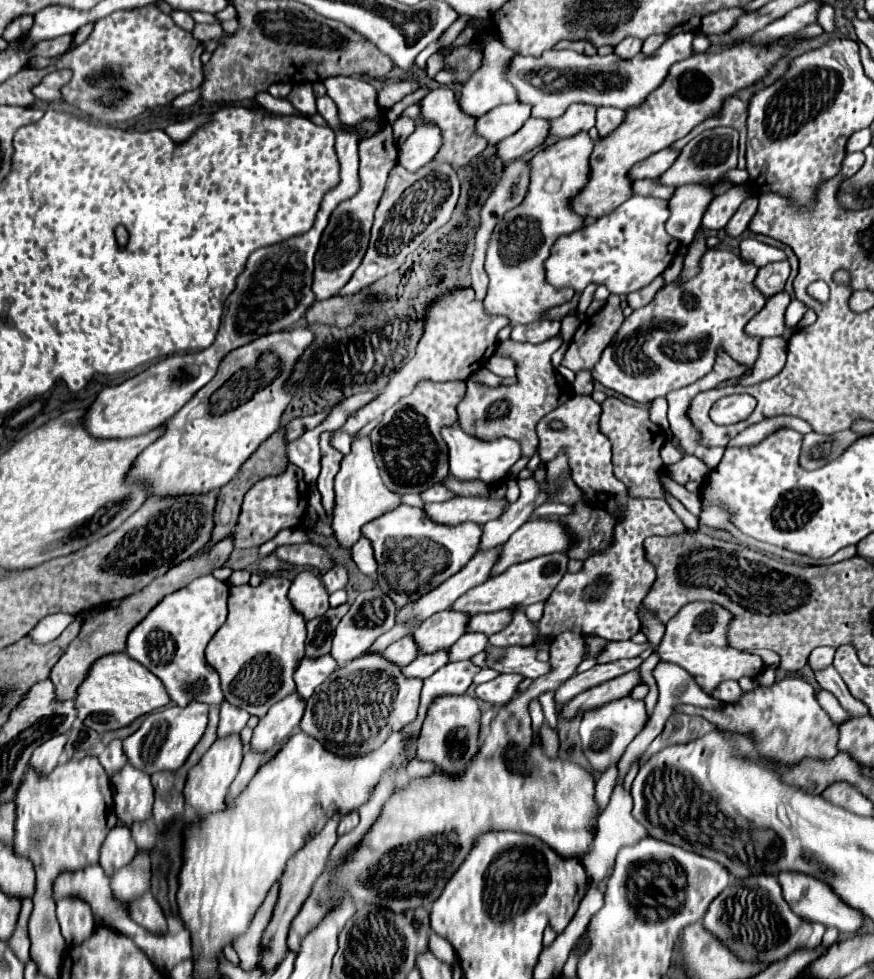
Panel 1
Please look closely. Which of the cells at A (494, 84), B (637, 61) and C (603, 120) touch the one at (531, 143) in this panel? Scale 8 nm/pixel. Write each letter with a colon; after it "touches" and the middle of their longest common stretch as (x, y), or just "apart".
A: apart
B: touches (541, 118)
C: apart

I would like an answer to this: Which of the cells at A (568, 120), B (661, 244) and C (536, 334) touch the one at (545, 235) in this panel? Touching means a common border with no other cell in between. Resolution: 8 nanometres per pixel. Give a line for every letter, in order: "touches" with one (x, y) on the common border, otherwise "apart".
A: touches (574, 135)
B: touches (549, 255)
C: touches (525, 324)

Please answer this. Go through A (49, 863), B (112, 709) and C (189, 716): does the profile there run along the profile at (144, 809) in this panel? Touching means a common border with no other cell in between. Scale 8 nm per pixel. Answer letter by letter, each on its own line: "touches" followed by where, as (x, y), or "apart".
A: touches (111, 794)
B: apart
C: touches (139, 769)

